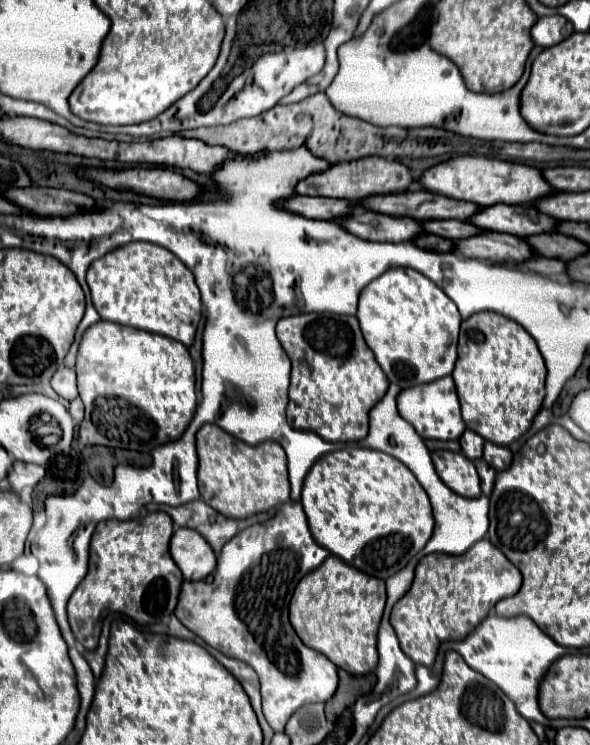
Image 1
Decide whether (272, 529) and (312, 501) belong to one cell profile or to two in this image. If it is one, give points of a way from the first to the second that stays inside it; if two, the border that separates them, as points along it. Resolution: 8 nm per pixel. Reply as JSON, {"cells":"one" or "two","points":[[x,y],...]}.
{"cells":"two","points":[[300,501],[307,515],[307,522],[309,523],[313,538],[315,538],[317,544],[329,550],[330,554]]}

